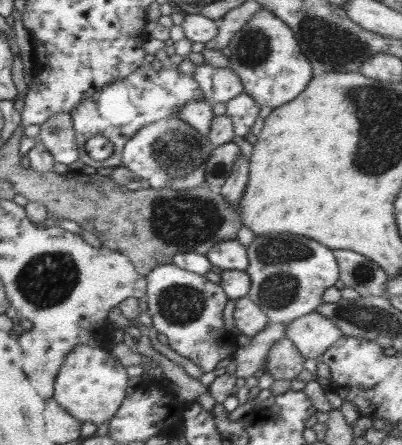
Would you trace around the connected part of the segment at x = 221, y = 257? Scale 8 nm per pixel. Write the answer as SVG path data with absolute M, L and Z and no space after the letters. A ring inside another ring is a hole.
M238 240L222 241L208 250L205 256L210 264L221 270L246 271L249 265L247 247Z

